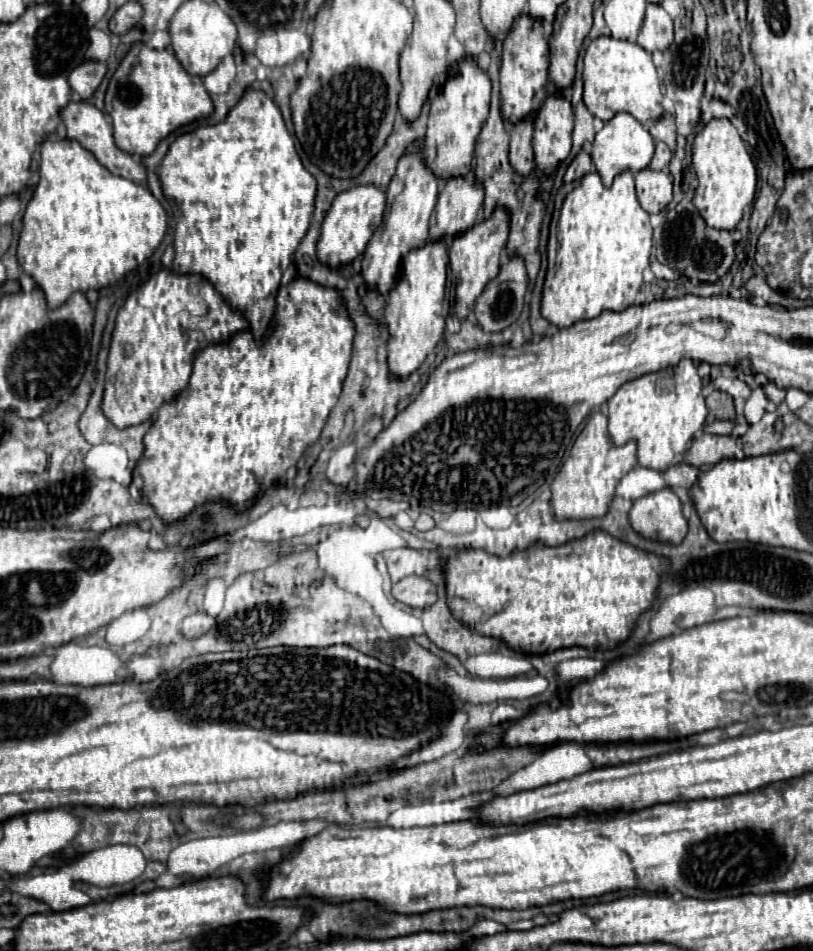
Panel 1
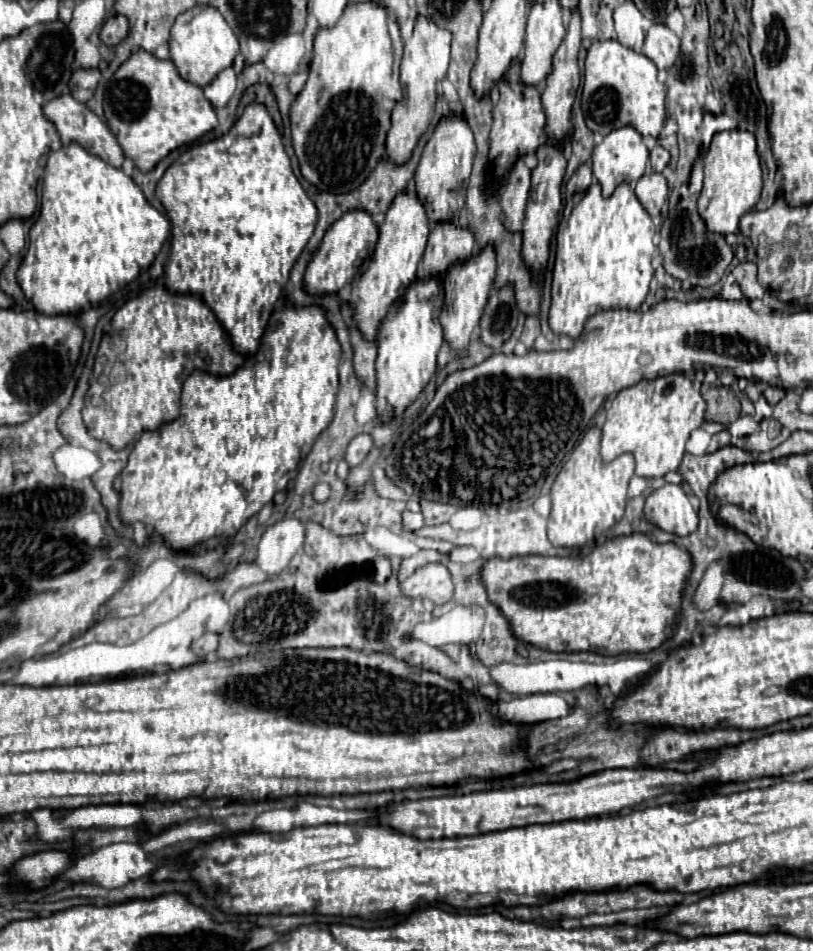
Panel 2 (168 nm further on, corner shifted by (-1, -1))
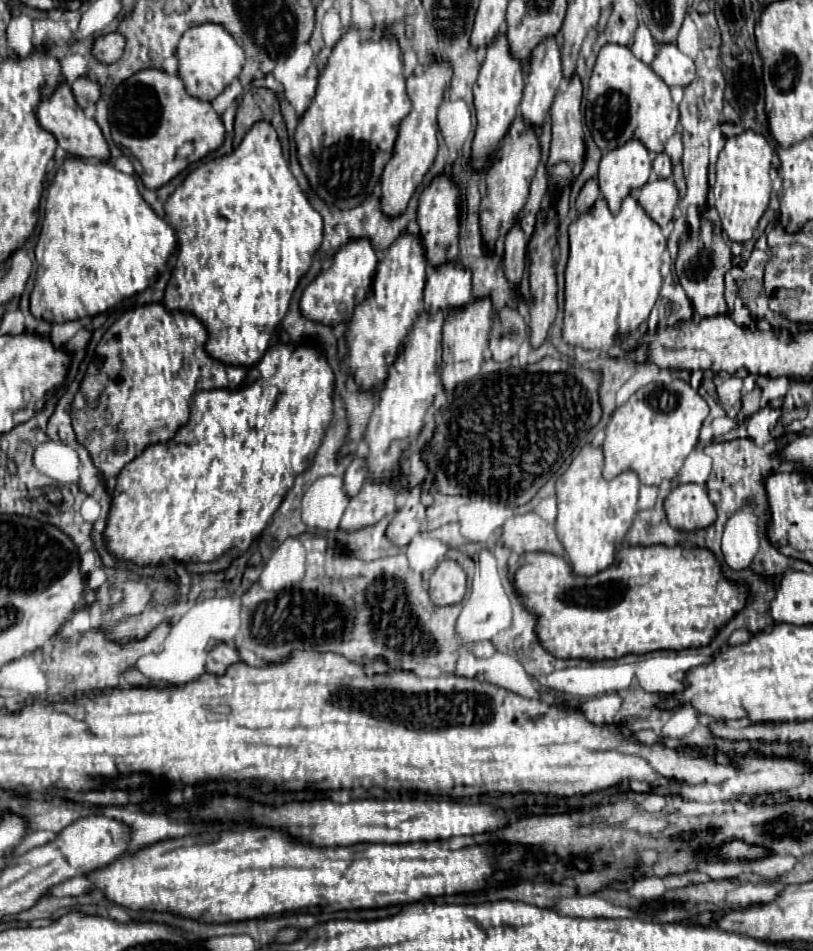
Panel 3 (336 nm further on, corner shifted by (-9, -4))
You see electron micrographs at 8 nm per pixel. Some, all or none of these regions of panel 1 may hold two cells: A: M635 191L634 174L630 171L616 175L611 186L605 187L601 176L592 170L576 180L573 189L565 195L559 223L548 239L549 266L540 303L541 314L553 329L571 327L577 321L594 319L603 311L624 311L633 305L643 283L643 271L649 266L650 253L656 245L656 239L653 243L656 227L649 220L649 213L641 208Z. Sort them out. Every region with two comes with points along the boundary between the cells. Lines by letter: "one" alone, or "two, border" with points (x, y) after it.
A: one

